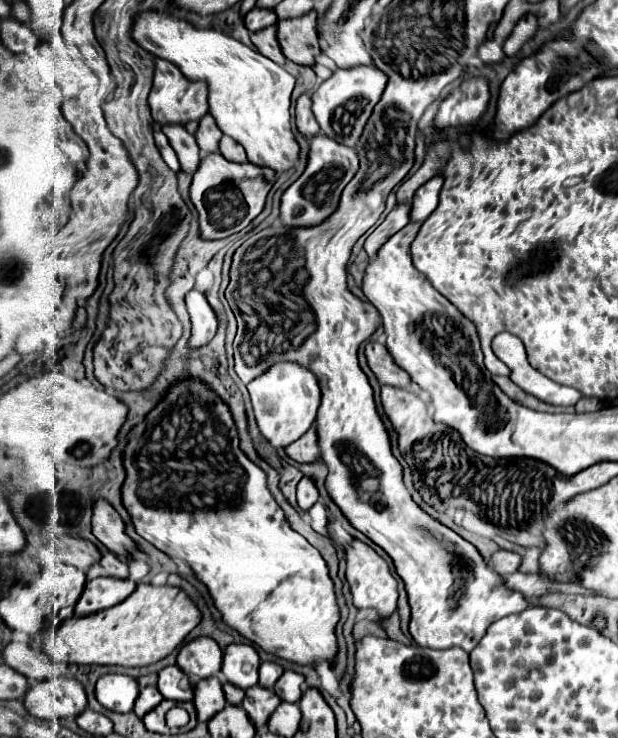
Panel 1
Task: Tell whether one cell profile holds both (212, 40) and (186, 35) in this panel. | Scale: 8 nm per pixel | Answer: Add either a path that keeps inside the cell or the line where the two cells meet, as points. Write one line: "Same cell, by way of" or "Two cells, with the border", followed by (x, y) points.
Same cell, by way of (199, 41)

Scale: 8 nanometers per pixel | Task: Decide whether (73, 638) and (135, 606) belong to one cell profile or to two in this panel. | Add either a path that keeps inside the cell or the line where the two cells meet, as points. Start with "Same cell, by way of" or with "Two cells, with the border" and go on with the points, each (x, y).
Same cell, by way of (90, 635)

